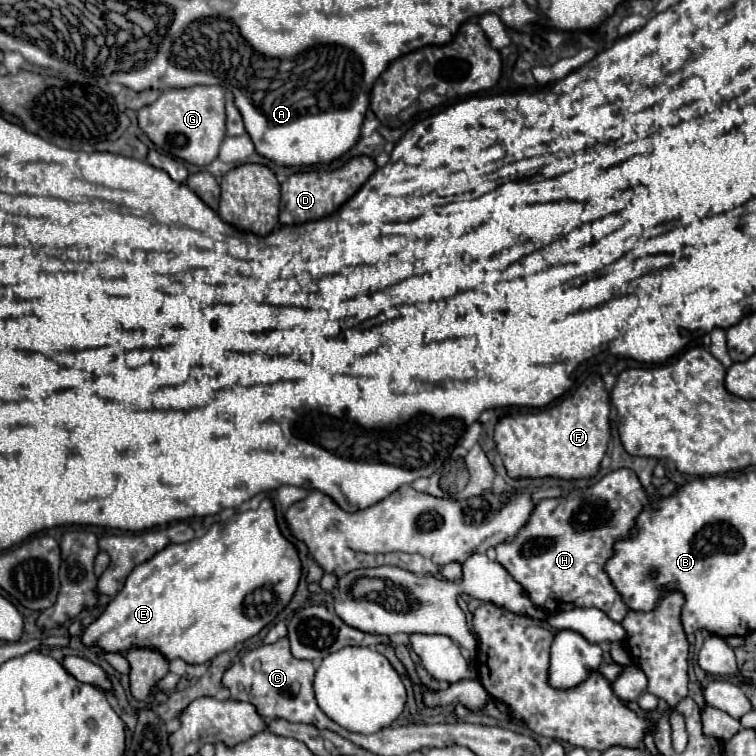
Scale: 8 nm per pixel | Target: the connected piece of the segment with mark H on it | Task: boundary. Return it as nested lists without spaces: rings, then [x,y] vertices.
[[[617,469],[607,473],[601,481],[595,485],[589,485],[585,489],[575,489],[565,497],[557,499],[543,499],[537,503],[535,511],[531,513],[531,519],[519,531],[515,541],[511,543],[501,543],[497,549],[497,563],[505,567],[505,571],[523,587],[527,597],[533,601],[543,611],[557,613],[563,609],[575,609],[575,607],[597,607],[605,611],[612,620],[620,623],[628,613],[628,608],[621,598],[621,595],[615,591],[609,575],[603,575],[607,559],[613,555],[615,543],[623,541],[629,537],[631,529],[635,527],[635,521],[639,513],[643,511],[645,505],[649,505],[649,497],[639,483],[637,475],[631,469]]]

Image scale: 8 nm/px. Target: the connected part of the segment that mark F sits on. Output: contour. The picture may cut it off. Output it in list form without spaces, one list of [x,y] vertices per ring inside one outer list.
[[[591,373],[575,393],[537,413],[505,415],[495,425],[497,451],[509,477],[593,477],[609,443],[609,393],[603,379]]]

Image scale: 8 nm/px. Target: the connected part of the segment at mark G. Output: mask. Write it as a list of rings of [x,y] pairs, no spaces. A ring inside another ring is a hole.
[[[193,85],[185,89],[167,89],[161,97],[139,109],[139,127],[147,137],[177,159],[205,167],[209,165],[225,139],[225,91],[221,85]]]

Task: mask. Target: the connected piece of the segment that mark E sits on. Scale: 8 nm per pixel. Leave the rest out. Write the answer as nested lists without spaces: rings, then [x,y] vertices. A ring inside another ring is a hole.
[[[267,497],[261,501],[261,505],[257,509],[249,509],[245,511],[245,515],[237,515],[235,519],[231,521],[225,521],[225,527],[223,523],[213,523],[211,529],[199,537],[199,539],[193,539],[193,541],[187,541],[183,545],[167,545],[163,551],[159,551],[155,557],[151,557],[147,563],[141,563],[139,567],[135,567],[135,571],[131,571],[131,575],[127,577],[127,583],[123,587],[123,591],[107,605],[105,613],[95,621],[91,623],[85,631],[83,631],[83,637],[81,641],[85,645],[99,645],[103,647],[105,651],[123,651],[127,647],[135,647],[135,643],[143,643],[143,647],[159,647],[159,651],[163,651],[163,655],[167,655],[167,659],[177,659],[181,657],[183,661],[187,663],[205,663],[209,659],[213,659],[215,655],[223,653],[223,651],[229,651],[233,649],[237,643],[243,643],[247,639],[251,639],[253,635],[257,635],[265,625],[269,625],[285,607],[287,603],[291,601],[293,593],[297,591],[297,585],[299,585],[299,579],[301,579],[301,559],[299,559],[299,551],[297,547],[287,541],[277,525],[277,519],[275,519],[275,505],[273,501]],[[253,591],[255,595],[255,603],[253,605],[245,605],[245,597]]]

